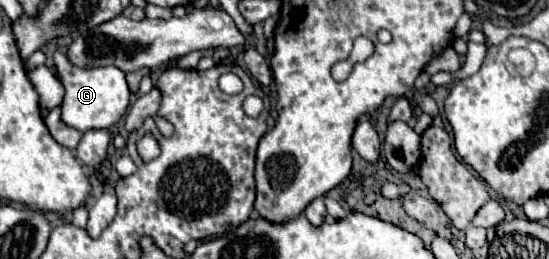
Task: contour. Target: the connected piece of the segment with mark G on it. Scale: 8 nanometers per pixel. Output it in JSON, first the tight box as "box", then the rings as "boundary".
{"box":[54,53,131,133],"boundary":[[[54,53],[54,63],[57,75],[65,87],[65,97],[61,103],[61,121],[79,133],[91,129],[109,129],[115,125],[129,107],[131,91],[125,81],[125,73],[113,65],[109,67],[95,67],[95,69],[81,69],[67,61],[63,53]]]}

